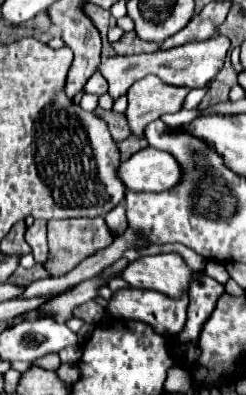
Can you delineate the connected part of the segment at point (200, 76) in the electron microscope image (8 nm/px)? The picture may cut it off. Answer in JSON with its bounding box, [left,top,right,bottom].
[98,35,230,99]

